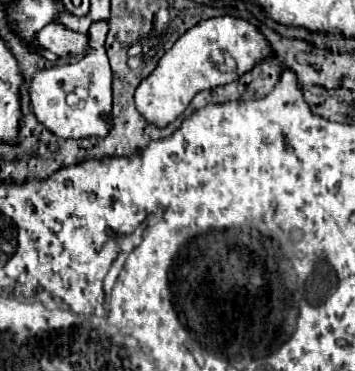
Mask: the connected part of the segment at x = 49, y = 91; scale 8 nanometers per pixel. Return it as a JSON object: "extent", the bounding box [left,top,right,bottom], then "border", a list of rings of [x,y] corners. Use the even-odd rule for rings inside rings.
{"extent":[29,29,109,137],"border":[[[89,29],[89,35],[89,51],[81,61],[55,65],[51,69],[37,69],[29,81],[29,103],[33,115],[41,125],[45,125],[59,137],[103,137],[109,131],[109,123],[105,123],[105,113],[109,113],[109,103],[105,101],[107,55],[103,51],[103,43],[99,43],[99,37],[95,37],[93,29]],[[77,87],[83,87],[87,91],[87,99],[81,109],[75,109],[67,103],[67,95]]]}

